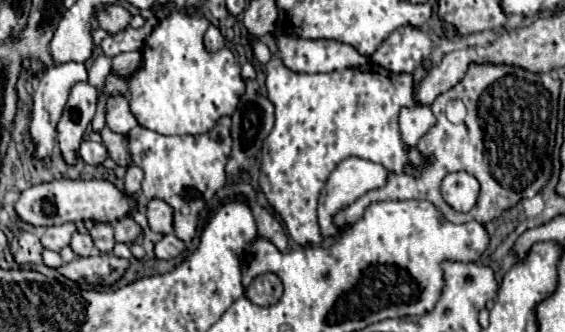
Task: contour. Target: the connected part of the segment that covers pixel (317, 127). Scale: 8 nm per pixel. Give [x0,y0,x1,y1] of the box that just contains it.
[260,58,424,244]

